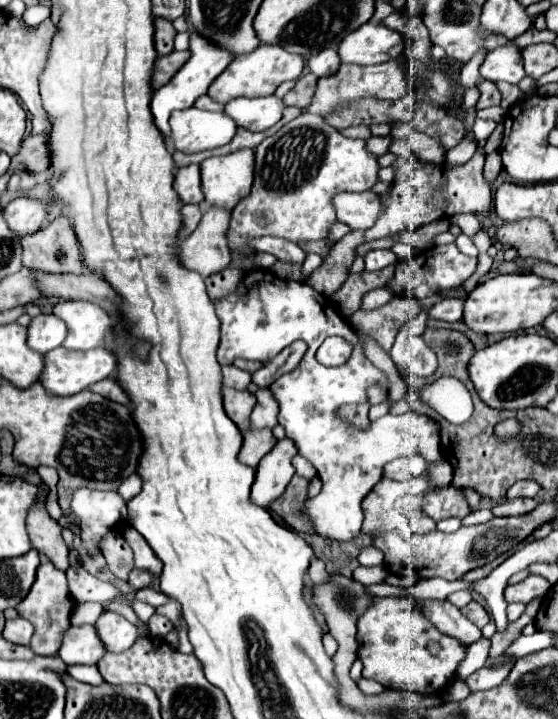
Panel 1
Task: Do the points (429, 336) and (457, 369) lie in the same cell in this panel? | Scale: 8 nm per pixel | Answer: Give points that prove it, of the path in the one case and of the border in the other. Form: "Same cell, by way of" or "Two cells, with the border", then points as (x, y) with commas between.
Same cell, by way of (450, 349)

